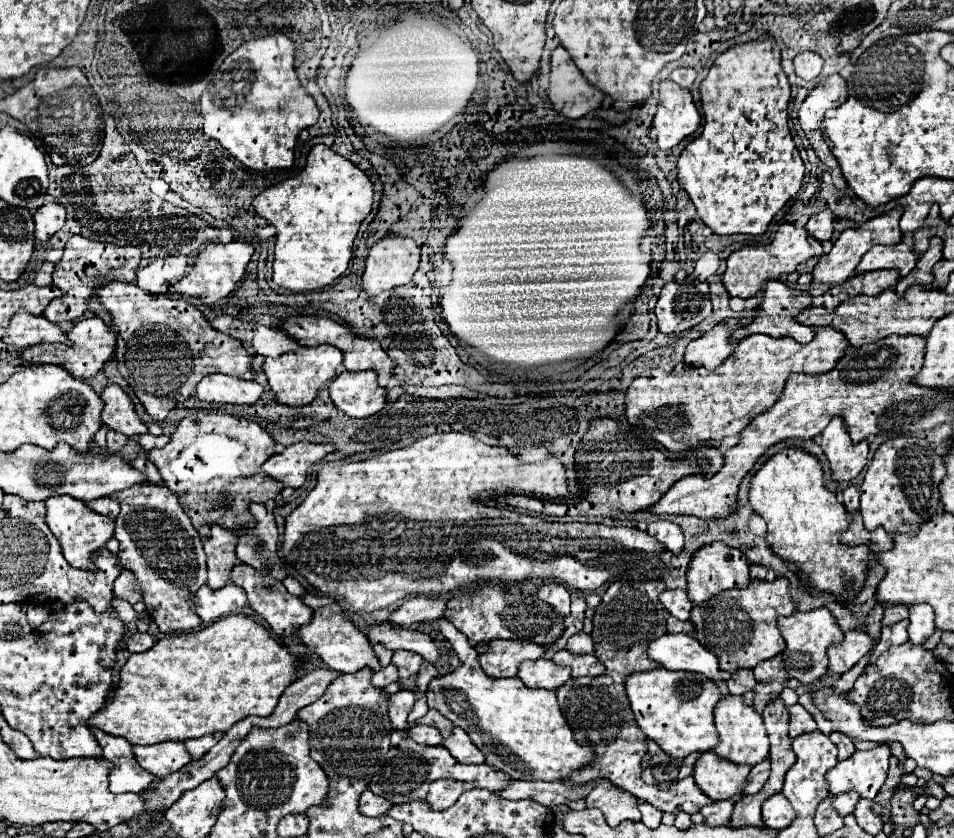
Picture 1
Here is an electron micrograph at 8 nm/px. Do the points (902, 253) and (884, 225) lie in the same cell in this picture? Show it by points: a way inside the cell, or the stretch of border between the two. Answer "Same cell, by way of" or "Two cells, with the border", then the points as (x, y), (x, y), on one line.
Two cells, with the border (854, 275), (864, 254), (875, 245), (893, 246), (902, 242)

